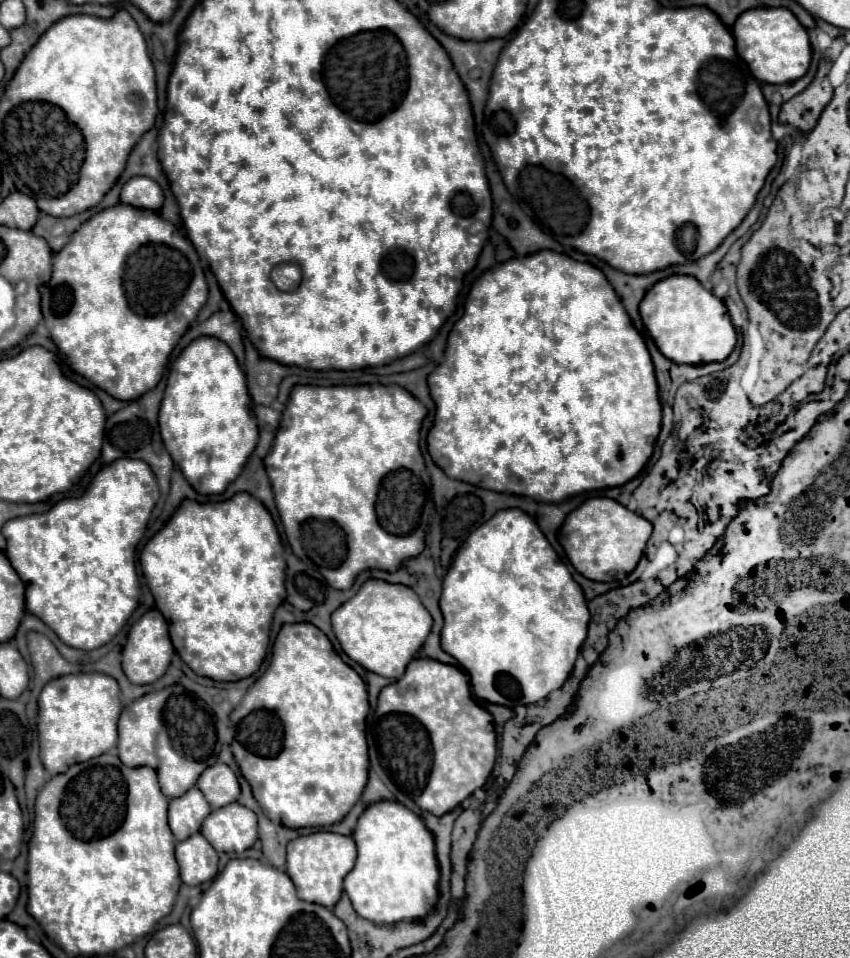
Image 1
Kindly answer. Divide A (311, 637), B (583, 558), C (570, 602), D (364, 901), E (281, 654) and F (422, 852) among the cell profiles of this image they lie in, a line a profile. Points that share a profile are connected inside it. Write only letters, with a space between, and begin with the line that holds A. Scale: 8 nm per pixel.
A E
B
C
D F

